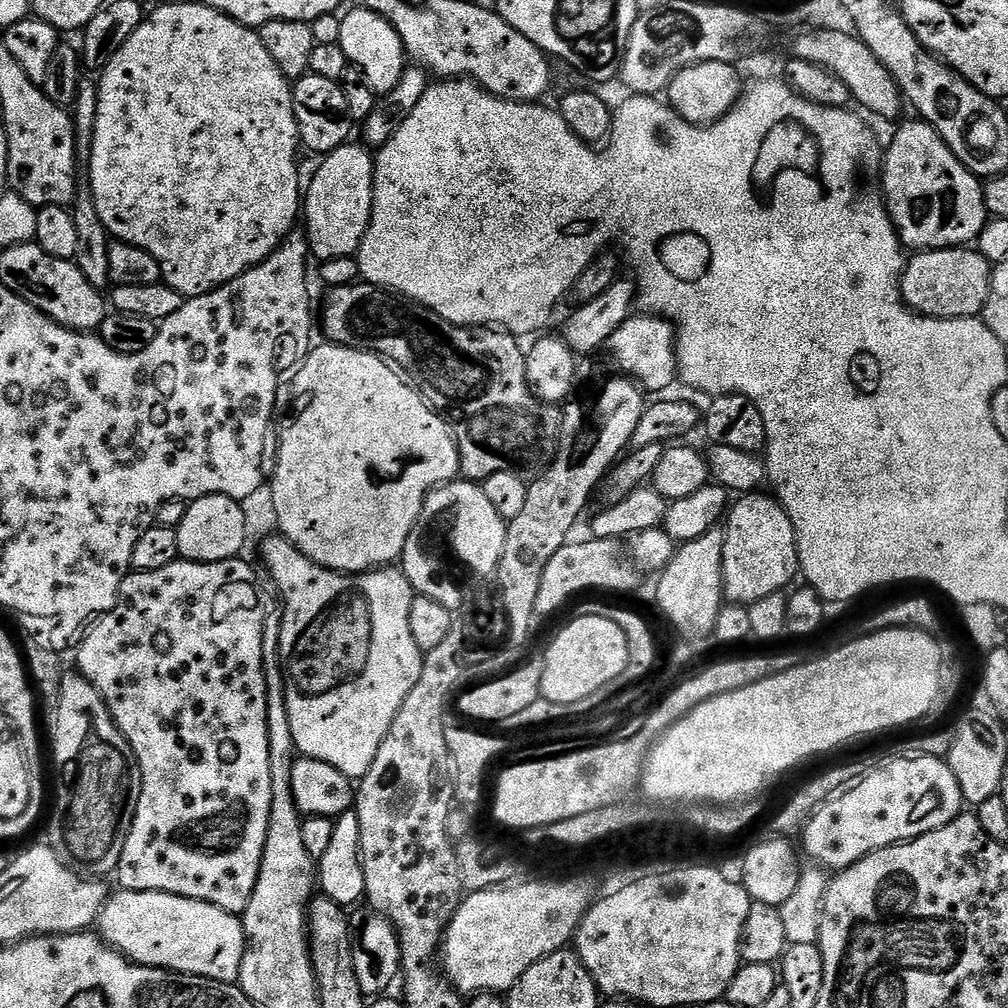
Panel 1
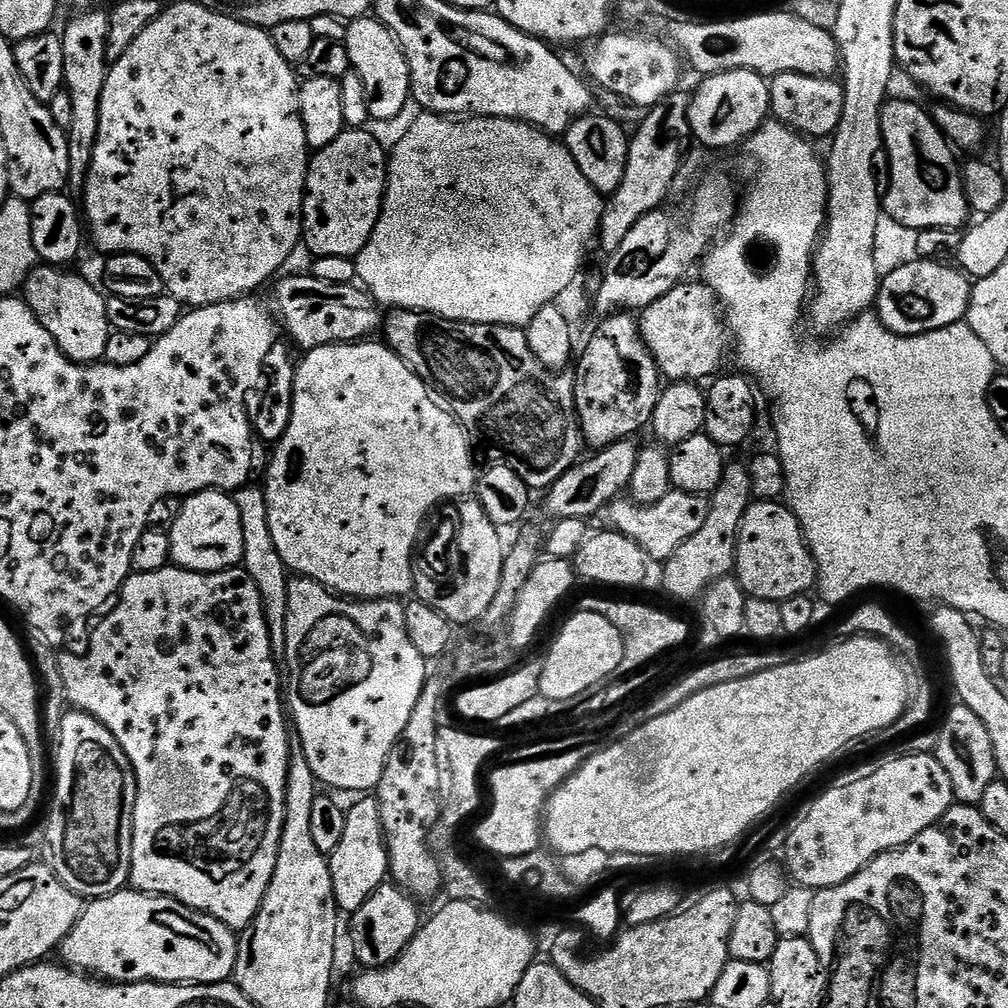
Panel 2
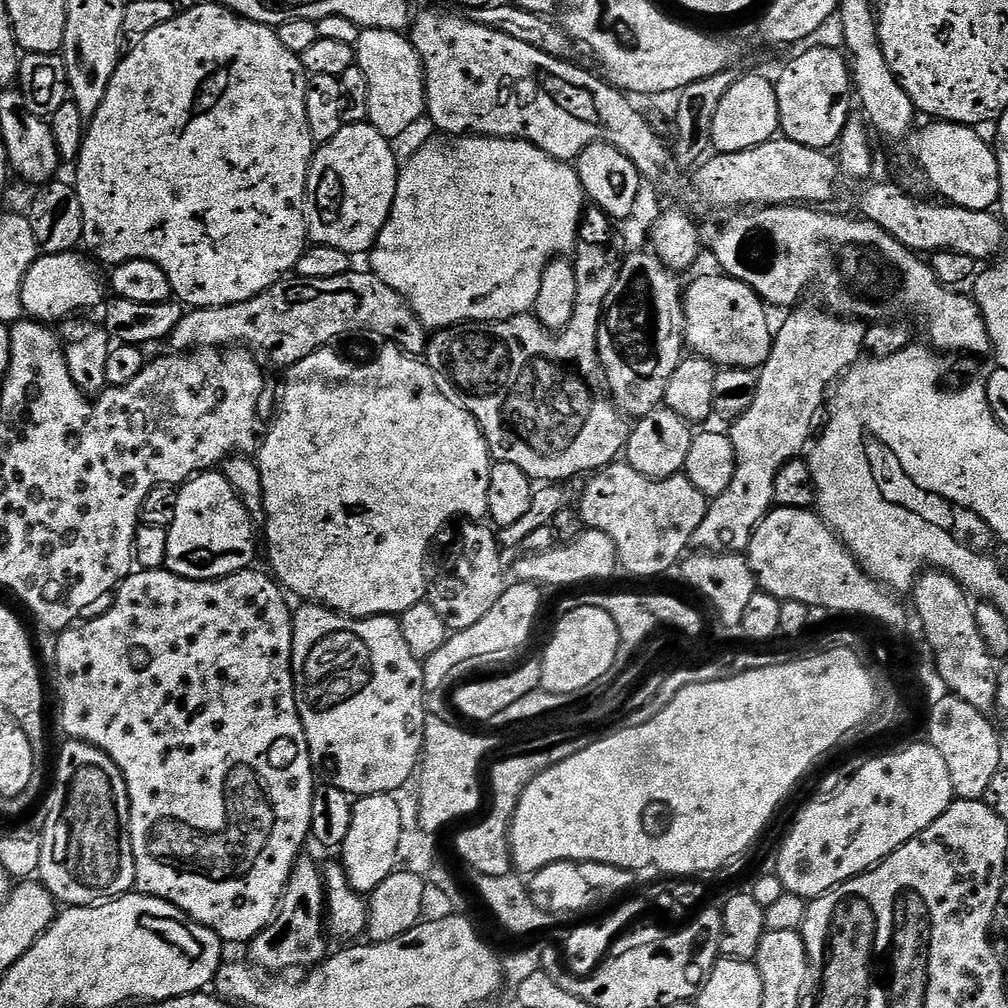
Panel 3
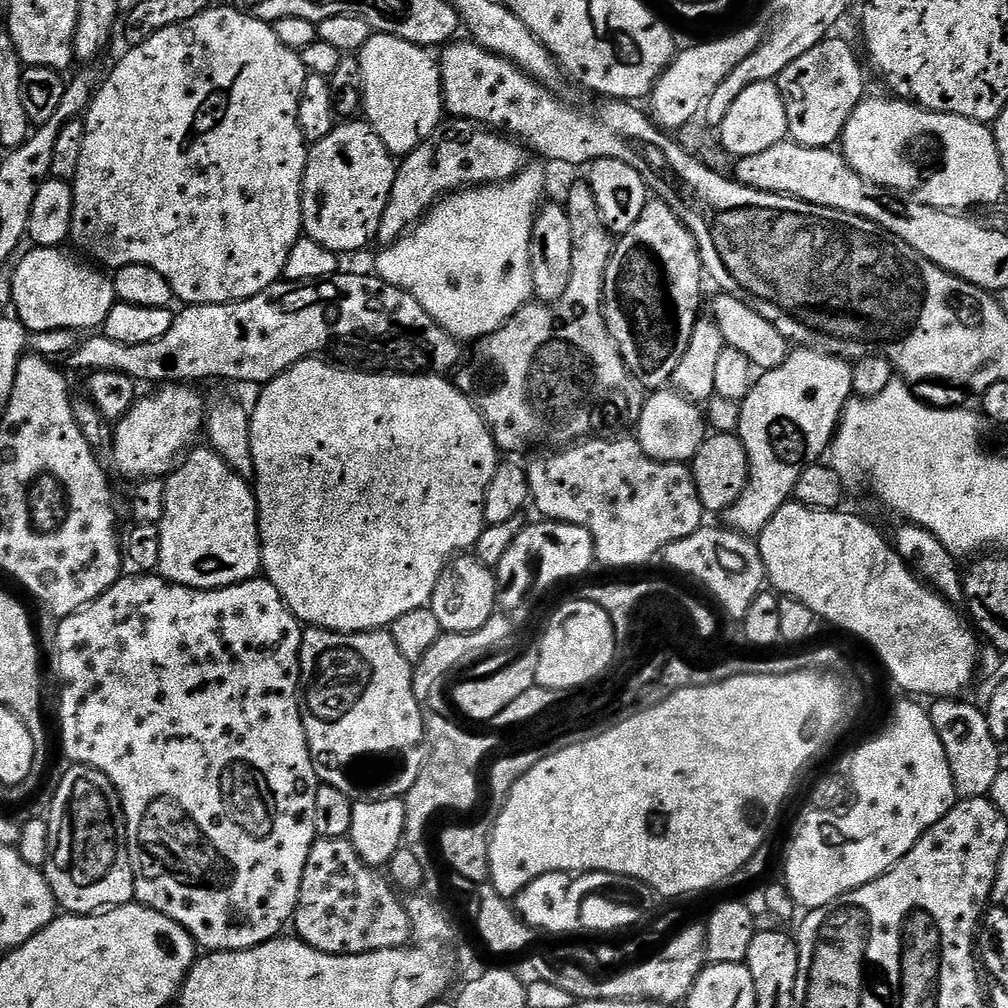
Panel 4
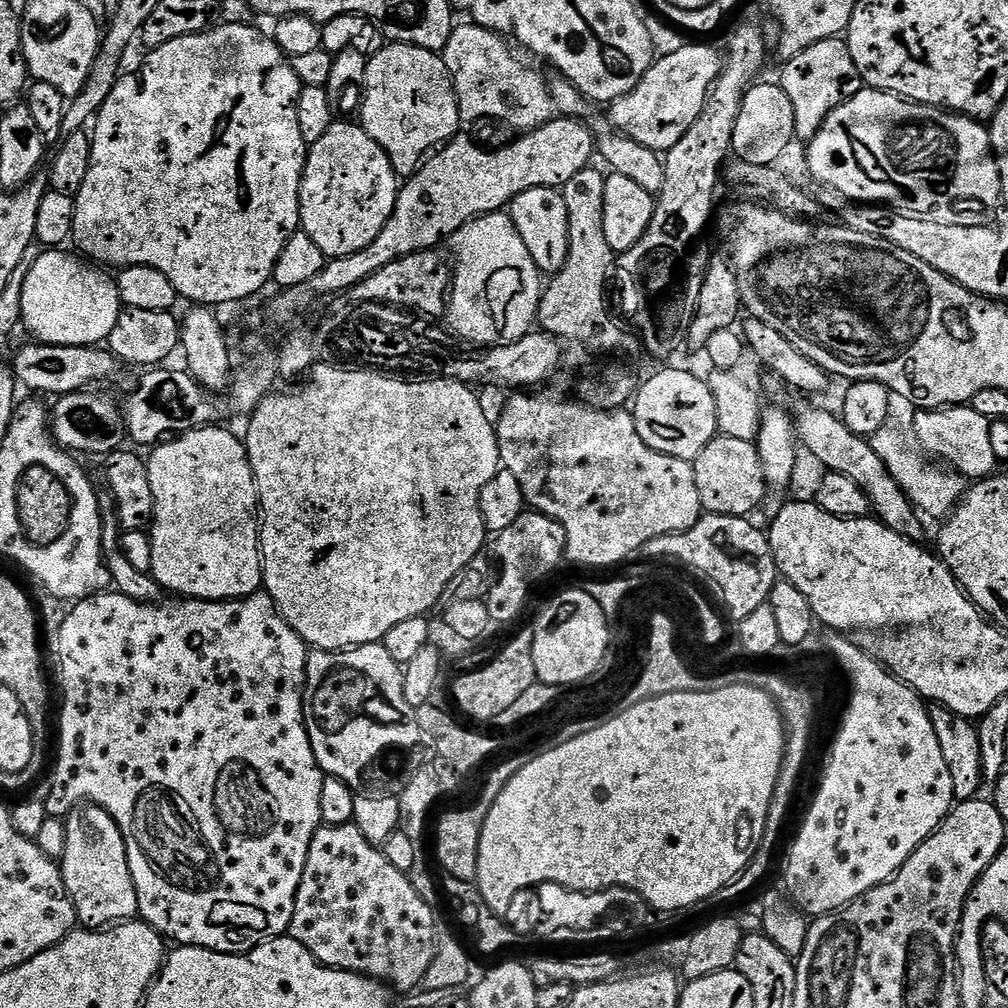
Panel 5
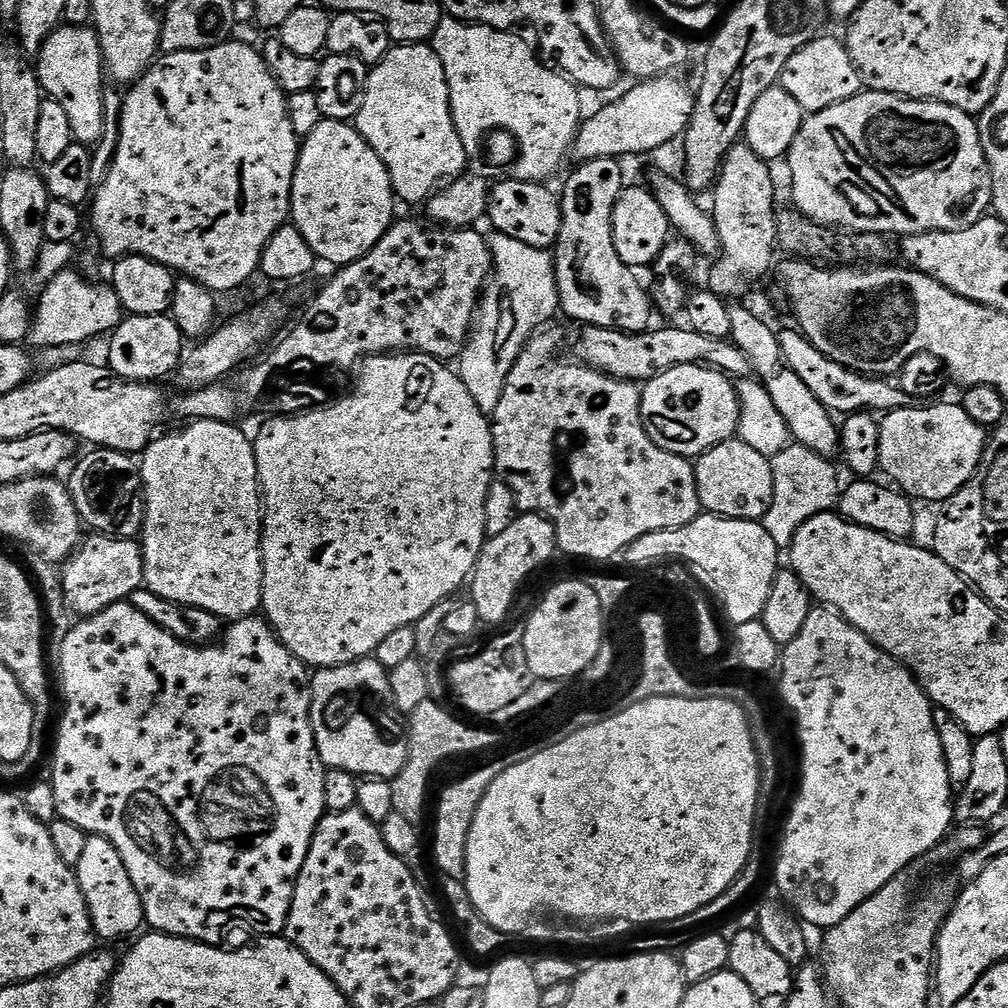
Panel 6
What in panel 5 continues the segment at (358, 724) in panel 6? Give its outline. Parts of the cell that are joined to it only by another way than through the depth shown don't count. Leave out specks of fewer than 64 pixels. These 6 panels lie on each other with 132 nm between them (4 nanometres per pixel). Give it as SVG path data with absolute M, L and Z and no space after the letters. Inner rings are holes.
M383 643L379 644L359 644L356 648L346 648L342 652L321 652L312 650L308 653L308 669L304 675L304 725L308 728L308 737L312 743L312 749L316 755L316 761L320 763L320 770L325 776L333 776L339 780L345 780L357 794L371 794L374 796L396 796L403 792L408 785L409 777L403 776L400 771L404 768L404 763L412 756L412 751L419 746L422 741L420 724L416 720L416 709L411 708L406 702L406 694L402 690L404 681L403 667L390 658L390 650L384 648Z

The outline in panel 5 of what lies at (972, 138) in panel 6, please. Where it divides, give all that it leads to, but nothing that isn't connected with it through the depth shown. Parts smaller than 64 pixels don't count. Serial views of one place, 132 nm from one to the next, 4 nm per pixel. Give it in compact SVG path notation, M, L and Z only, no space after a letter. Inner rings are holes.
M861 87L854 98L828 115L822 130L807 141L806 148L809 170L824 183L825 189L838 193L848 202L887 206L921 218L931 217L935 208L959 200L973 200L984 208L996 208L1002 203L1000 167L992 151L989 129L979 120L943 108L929 108L927 104L914 104L893 92Z

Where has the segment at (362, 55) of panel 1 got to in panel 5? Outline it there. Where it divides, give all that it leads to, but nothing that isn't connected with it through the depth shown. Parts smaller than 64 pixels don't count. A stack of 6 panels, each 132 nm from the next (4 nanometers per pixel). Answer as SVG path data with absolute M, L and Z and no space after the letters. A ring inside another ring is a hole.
M389 43L366 66L362 127L390 158L397 177L415 174L433 150L461 131L460 107L443 55L413 44Z

